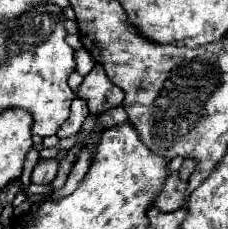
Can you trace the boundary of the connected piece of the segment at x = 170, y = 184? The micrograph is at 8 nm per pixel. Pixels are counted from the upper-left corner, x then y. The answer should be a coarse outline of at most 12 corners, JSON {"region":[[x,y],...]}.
{"region":[[168,174],[164,190],[152,200],[162,212],[182,206],[186,182]]}

